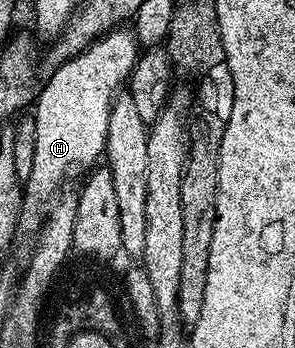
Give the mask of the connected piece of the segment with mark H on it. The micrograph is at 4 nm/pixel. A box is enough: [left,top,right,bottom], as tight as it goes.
[18,26,137,233]

